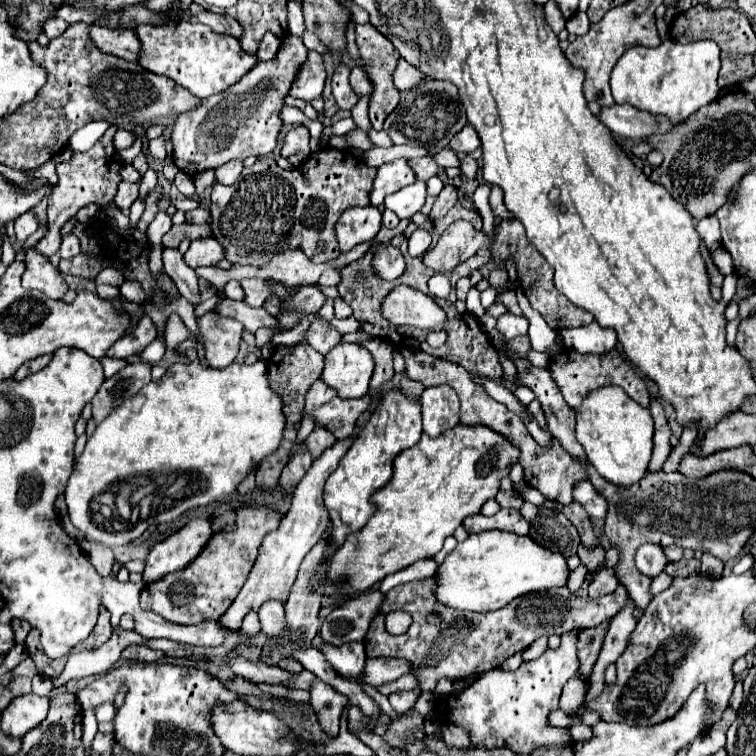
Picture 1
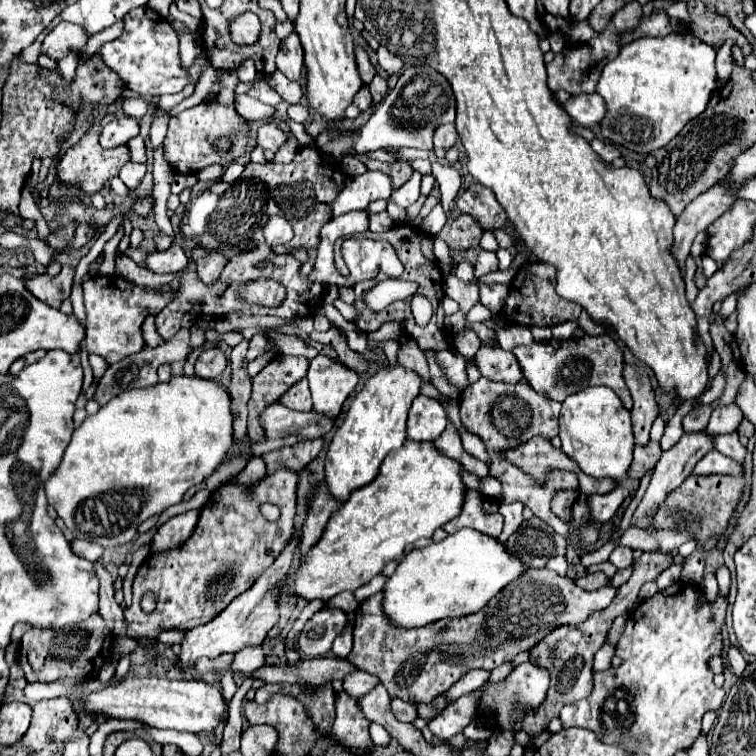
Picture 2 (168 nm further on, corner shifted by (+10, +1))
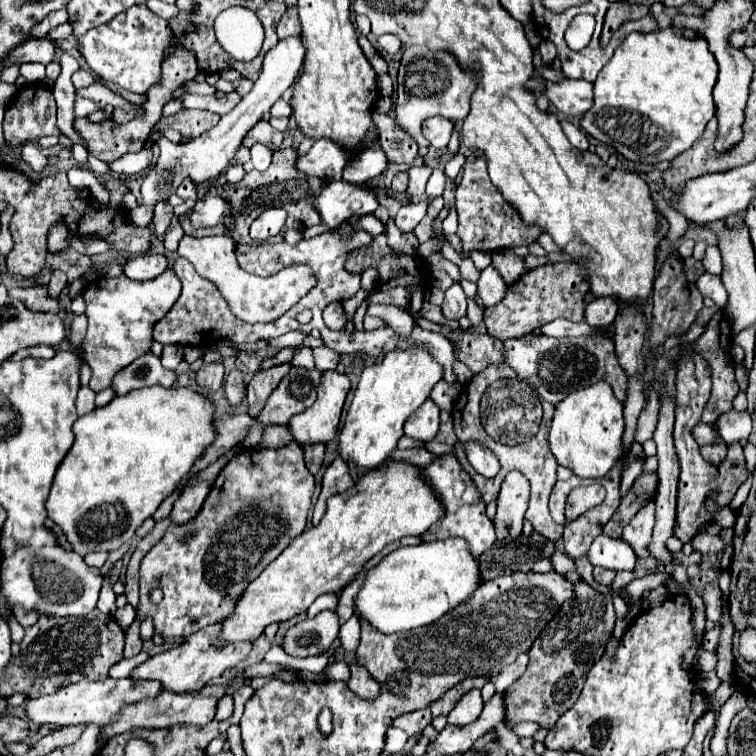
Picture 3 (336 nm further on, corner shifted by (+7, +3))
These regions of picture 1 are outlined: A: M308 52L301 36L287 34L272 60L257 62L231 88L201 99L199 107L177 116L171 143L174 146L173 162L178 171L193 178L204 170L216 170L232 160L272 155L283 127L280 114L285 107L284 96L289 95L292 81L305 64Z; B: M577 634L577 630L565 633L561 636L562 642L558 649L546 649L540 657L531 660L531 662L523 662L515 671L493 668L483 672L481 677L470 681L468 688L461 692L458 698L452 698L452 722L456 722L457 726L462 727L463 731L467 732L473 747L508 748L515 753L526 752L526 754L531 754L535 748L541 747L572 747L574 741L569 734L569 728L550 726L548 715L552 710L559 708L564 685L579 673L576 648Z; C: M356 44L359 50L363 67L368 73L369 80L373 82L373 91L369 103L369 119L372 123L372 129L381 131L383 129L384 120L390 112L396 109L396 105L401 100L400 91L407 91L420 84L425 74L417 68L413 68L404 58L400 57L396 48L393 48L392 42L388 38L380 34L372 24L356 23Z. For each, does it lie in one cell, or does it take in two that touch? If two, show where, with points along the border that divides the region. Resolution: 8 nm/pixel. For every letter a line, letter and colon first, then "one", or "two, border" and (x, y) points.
A: one
B: one
C: two, border (401, 57), (396, 62), (392, 73), (393, 85), (399, 92)

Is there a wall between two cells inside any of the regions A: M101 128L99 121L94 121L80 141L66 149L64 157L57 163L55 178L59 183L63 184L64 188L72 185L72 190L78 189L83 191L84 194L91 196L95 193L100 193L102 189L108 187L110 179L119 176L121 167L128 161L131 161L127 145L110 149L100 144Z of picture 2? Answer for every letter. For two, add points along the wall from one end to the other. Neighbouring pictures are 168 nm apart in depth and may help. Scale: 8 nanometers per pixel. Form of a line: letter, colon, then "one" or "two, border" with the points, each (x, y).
A: one

